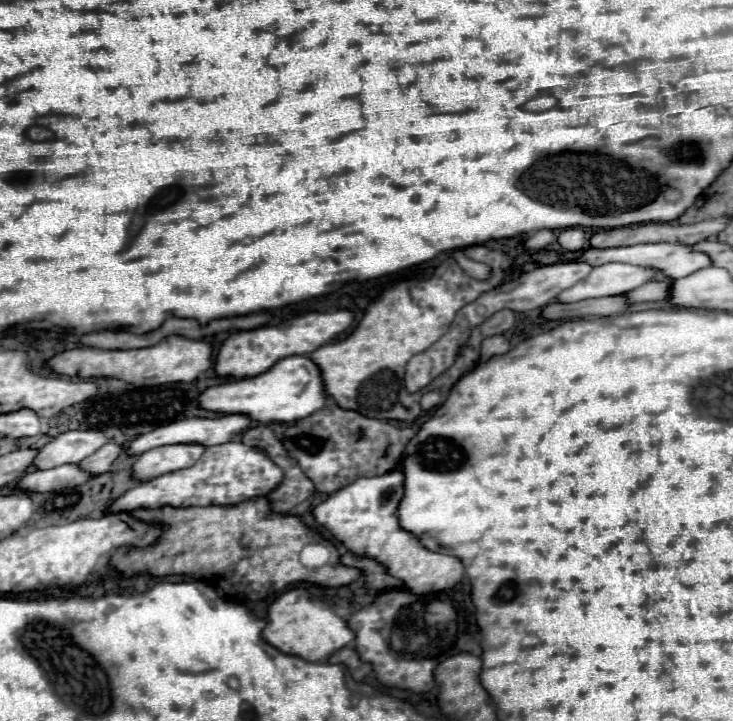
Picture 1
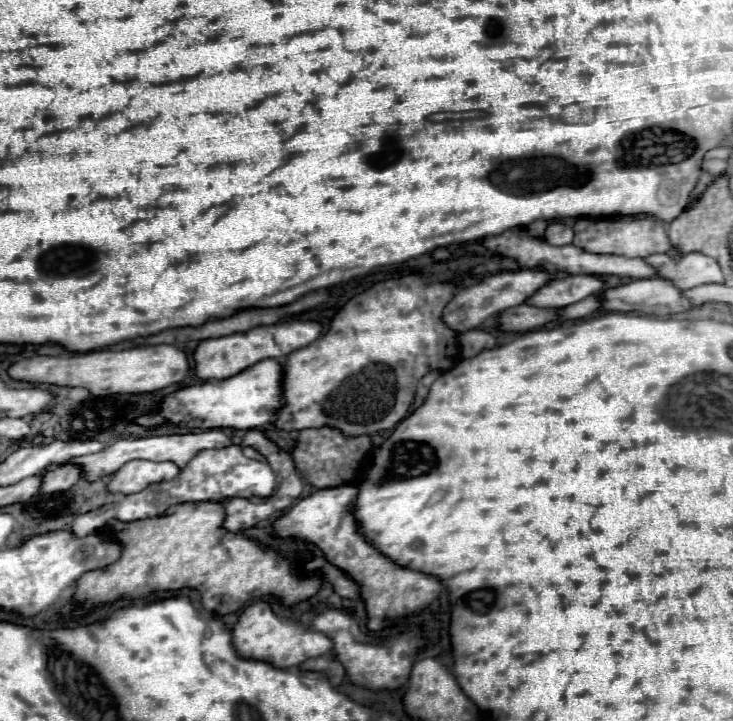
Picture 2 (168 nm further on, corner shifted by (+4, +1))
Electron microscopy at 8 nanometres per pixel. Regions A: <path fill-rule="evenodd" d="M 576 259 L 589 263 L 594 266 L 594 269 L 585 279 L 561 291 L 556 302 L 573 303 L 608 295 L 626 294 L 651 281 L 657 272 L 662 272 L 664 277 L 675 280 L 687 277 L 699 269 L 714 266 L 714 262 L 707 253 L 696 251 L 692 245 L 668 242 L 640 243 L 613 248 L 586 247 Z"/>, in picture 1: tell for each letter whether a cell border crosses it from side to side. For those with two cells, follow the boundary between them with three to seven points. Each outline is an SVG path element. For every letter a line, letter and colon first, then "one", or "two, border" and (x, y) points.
A: two, border (594, 267), (604, 262), (618, 261), (653, 266), (658, 271)

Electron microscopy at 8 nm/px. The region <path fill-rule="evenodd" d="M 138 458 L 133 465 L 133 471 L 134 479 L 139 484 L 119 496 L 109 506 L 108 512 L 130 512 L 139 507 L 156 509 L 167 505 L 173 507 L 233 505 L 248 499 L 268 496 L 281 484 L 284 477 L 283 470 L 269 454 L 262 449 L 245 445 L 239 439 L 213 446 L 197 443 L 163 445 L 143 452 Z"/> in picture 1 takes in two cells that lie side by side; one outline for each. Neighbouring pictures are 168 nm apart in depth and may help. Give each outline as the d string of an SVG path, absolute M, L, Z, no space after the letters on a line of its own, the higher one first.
M236 439L221 445L206 446L203 455L191 467L139 482L136 487L119 496L109 506L108 512L130 512L139 507L156 509L167 505L233 505L248 499L268 496L281 484L283 477L283 470L269 454Z
M179 443L145 451L133 465L134 479L144 482L165 473L191 467L203 455L205 448L206 446L197 443Z

